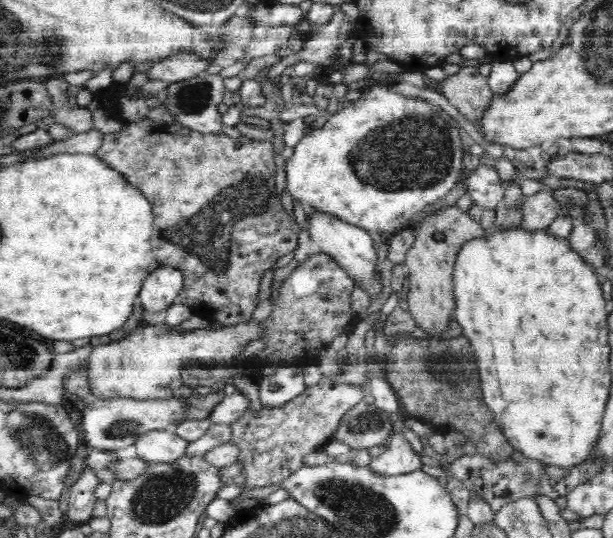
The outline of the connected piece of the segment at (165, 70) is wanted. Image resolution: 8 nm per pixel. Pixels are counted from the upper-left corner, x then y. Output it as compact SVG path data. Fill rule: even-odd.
M177 52L175 56L153 63L148 70L148 78L167 83L187 80L205 71L211 62L211 57L197 56L195 52Z

